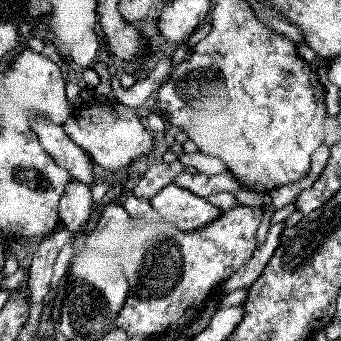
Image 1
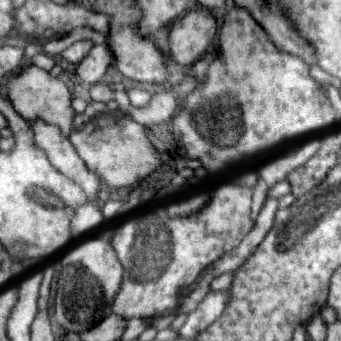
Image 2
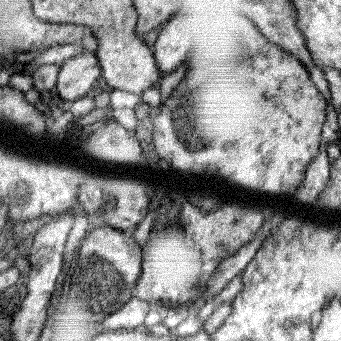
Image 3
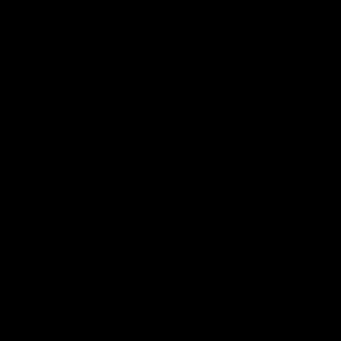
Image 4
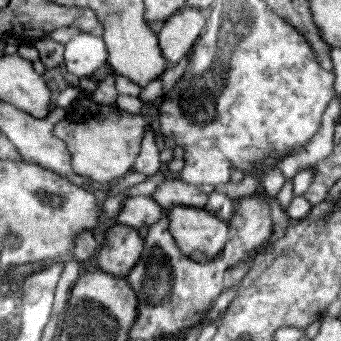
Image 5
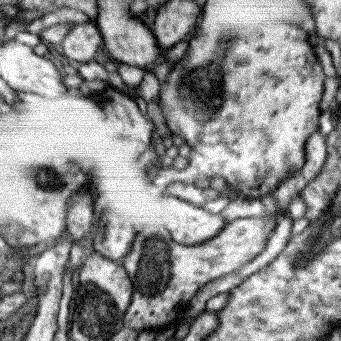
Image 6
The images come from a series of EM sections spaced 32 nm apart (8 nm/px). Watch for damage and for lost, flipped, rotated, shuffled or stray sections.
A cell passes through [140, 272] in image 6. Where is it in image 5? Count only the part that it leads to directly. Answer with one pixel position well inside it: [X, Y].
[173, 293]

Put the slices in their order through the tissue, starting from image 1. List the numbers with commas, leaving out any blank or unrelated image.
1, 2, 6, 3, 5

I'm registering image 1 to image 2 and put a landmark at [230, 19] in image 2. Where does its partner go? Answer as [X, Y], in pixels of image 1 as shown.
[221, 0]

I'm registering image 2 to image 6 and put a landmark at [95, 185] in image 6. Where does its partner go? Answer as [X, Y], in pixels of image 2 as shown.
[102, 205]

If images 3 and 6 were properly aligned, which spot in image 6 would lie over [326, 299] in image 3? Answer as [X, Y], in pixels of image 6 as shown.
[326, 328]

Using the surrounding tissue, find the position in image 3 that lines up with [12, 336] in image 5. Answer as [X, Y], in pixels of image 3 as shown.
[17, 308]

